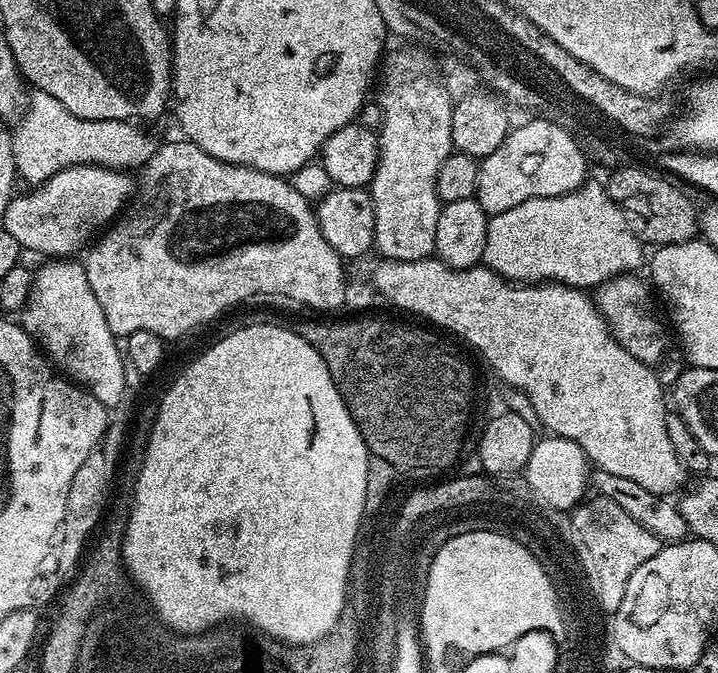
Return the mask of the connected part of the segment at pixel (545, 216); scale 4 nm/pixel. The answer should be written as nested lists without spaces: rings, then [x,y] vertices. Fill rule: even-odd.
[[[589,179],[587,182],[575,188],[573,192],[566,192],[561,196],[547,196],[546,198],[530,198],[526,202],[522,202],[518,206],[514,206],[514,210],[506,210],[502,214],[491,217],[488,221],[488,229],[486,230],[486,246],[484,247],[483,263],[491,272],[496,272],[503,276],[505,280],[513,282],[523,282],[526,284],[538,284],[541,282],[555,282],[557,284],[568,284],[571,288],[579,288],[581,290],[592,290],[602,285],[607,280],[613,280],[621,274],[632,274],[637,271],[636,267],[640,263],[645,263],[646,251],[645,245],[639,236],[632,230],[629,217],[619,204],[613,202],[608,193],[607,187],[603,183],[600,184],[596,180]]]

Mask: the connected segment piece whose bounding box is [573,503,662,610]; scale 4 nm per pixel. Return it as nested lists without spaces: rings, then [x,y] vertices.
[[[591,503],[577,512],[573,535],[576,547],[583,553],[585,568],[588,568],[588,575],[592,577],[600,600],[607,608],[615,610],[619,608],[620,596],[626,590],[631,574],[642,562],[658,554],[662,547],[662,541],[650,534],[646,526],[638,526],[638,522],[634,522],[626,510],[620,511],[616,505],[609,503]]]

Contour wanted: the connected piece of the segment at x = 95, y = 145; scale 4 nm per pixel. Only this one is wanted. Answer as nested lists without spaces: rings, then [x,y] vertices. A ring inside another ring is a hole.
[[[39,90],[33,91],[28,97],[28,106],[24,109],[24,115],[20,117],[12,132],[12,149],[14,150],[17,177],[28,183],[25,185],[35,186],[45,184],[55,172],[60,172],[75,164],[97,164],[103,168],[139,170],[156,153],[158,147],[157,141],[152,141],[140,128],[143,127],[139,123],[130,120],[78,118],[74,114],[70,114],[70,110],[66,110],[66,106],[62,106],[62,102],[58,102],[58,98],[50,98],[50,94]]]

